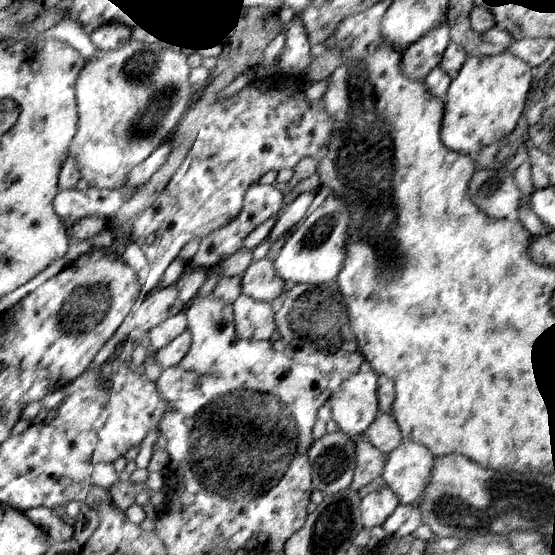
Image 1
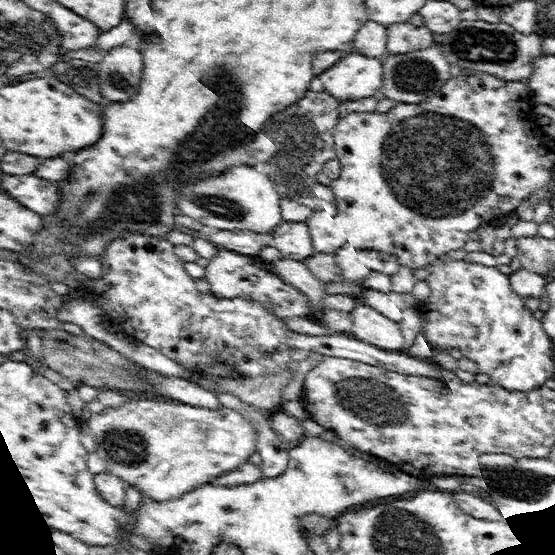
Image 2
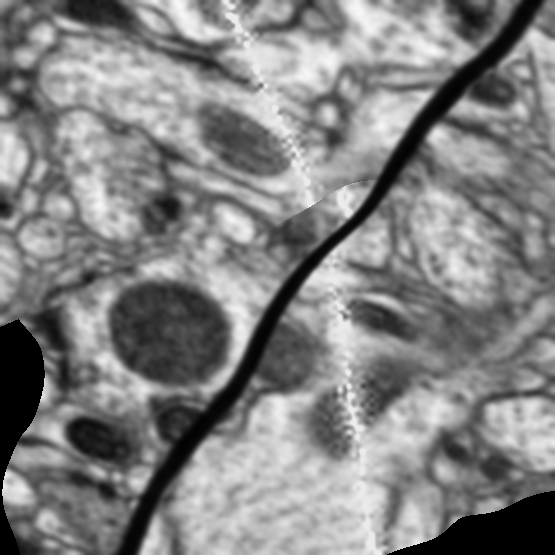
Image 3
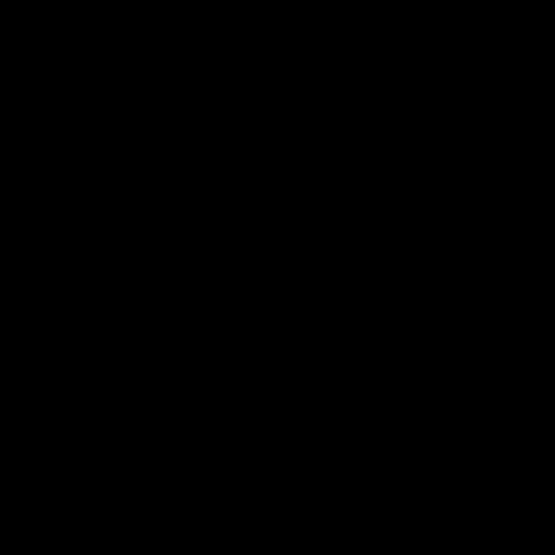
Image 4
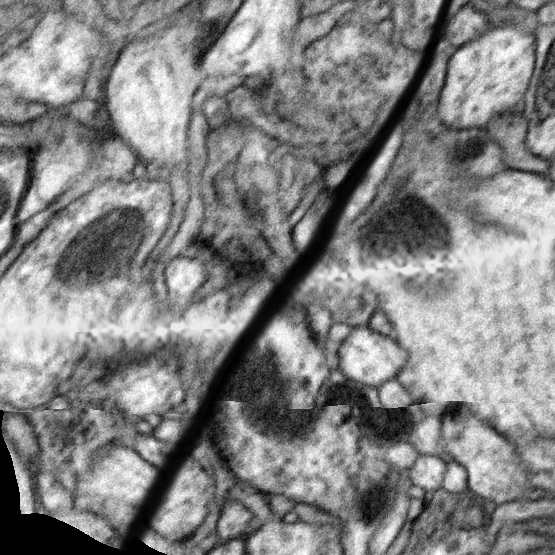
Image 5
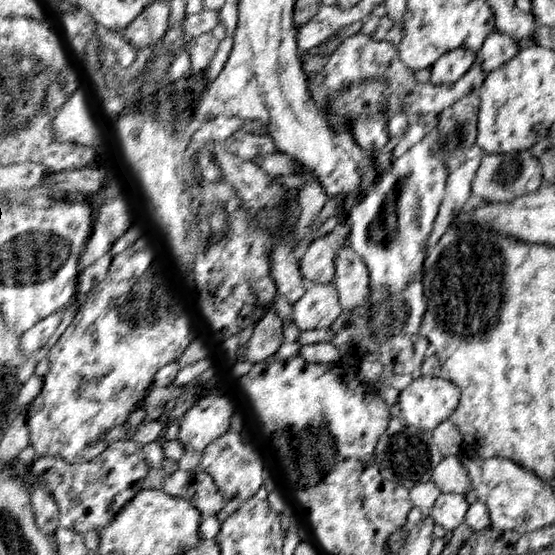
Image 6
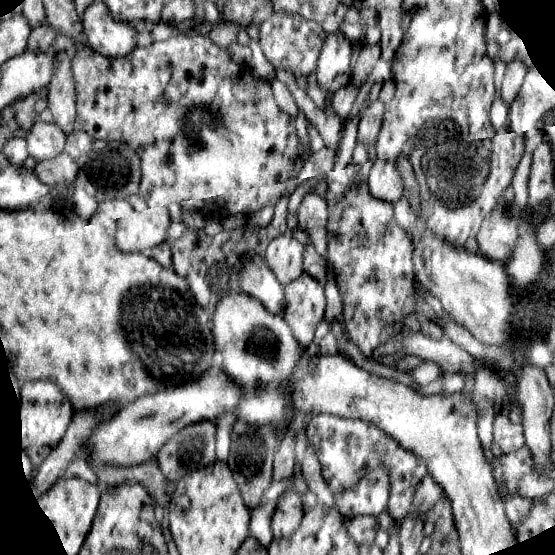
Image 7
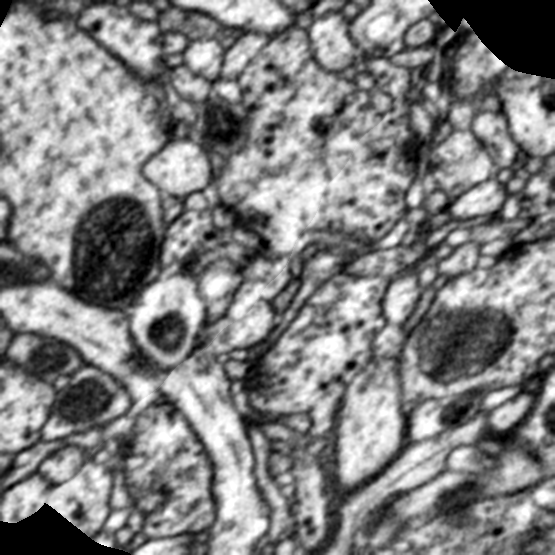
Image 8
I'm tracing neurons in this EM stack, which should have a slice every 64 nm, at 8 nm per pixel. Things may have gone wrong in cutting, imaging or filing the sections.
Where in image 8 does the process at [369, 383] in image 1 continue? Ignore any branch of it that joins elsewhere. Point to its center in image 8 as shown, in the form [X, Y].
[183, 167]

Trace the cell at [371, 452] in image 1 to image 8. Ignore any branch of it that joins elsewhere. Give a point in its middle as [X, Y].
[191, 86]

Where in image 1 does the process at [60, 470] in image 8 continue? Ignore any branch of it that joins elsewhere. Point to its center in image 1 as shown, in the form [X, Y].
[425, 55]

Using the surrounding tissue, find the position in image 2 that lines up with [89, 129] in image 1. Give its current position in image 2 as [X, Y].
[200, 470]

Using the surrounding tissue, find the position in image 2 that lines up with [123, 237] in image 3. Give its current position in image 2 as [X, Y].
[463, 269]

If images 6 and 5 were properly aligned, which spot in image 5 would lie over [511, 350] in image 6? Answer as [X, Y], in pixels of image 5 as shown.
[468, 323]

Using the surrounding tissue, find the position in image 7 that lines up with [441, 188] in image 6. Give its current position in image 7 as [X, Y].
[239, 409]

